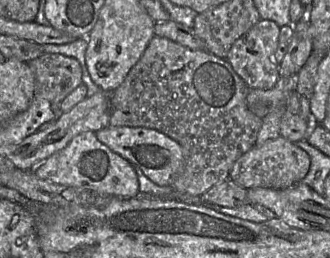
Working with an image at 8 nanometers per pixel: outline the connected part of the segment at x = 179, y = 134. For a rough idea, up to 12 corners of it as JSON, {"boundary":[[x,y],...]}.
{"boundary":[[154,36],[109,126],[175,140],[200,197],[263,119],[226,59]]}

